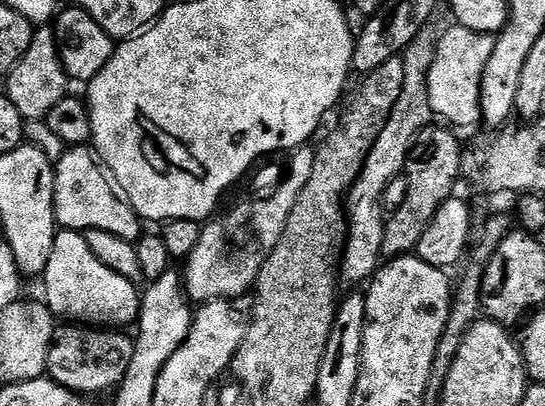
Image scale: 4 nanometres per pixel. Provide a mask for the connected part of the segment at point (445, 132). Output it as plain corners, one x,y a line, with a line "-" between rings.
427,126
418,133
418,141
406,160
404,175
408,182
408,198
404,198
404,206
389,213
382,243
382,254
386,260
409,256
417,249
420,238
424,238
424,230
428,230
428,224
436,218
436,210
455,195
454,183
462,176
464,147
449,127
434,127

